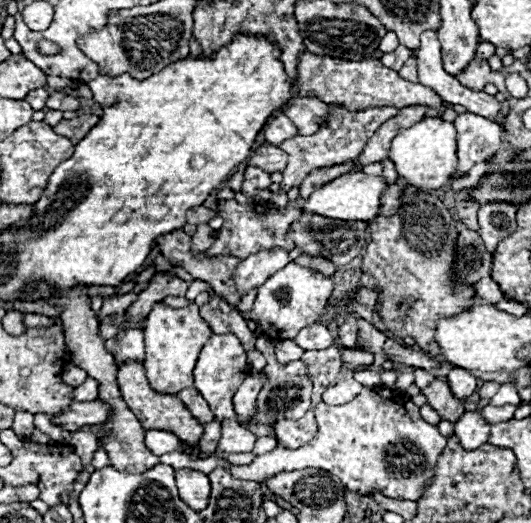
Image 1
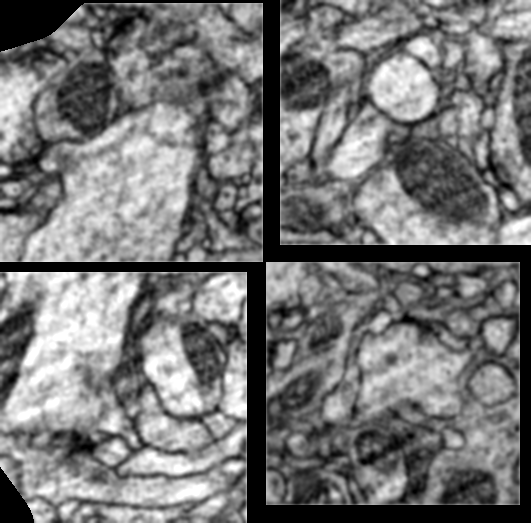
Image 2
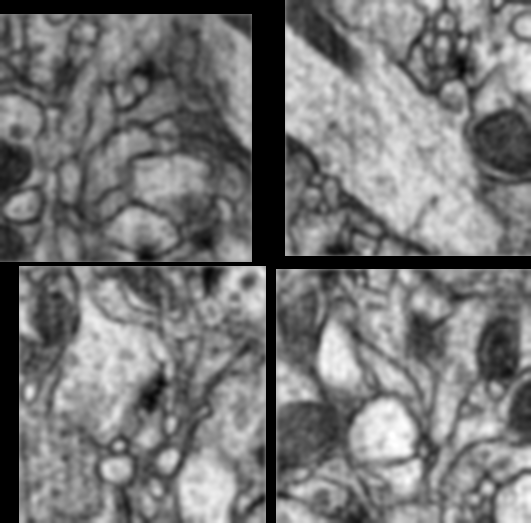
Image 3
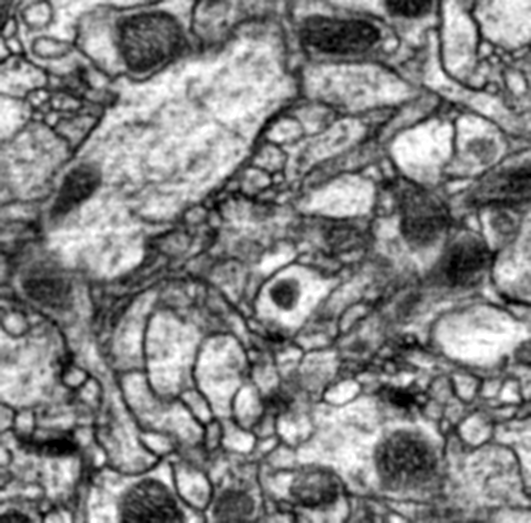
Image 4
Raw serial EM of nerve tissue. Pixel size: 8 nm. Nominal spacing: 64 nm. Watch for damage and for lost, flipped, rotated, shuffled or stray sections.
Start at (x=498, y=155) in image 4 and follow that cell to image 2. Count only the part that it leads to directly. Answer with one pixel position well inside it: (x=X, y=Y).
(x=421, y=46)

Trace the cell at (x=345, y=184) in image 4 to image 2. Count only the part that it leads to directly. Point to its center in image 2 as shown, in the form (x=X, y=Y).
(x=362, y=147)

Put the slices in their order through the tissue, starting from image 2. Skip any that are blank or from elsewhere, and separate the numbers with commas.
2, 3, 1, 4

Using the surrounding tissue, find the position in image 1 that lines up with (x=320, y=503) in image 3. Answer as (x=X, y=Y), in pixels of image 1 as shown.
(x=500, y=219)

